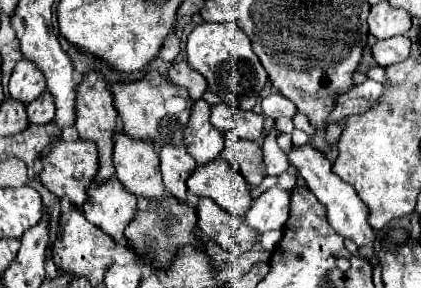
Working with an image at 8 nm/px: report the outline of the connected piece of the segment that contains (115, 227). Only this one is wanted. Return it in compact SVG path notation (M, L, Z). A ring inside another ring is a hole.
M117 177L101 185L91 183L89 199L83 203L85 217L125 247L127 239L123 231L135 217L135 211L137 211L137 197L125 191L125 187L121 187L121 181Z

